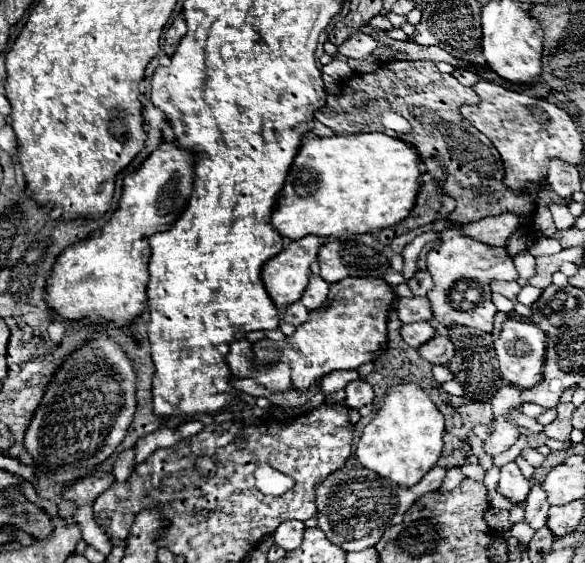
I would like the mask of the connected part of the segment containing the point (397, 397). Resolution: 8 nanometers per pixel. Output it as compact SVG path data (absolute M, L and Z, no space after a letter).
M398 384L386 394L372 422L364 428L356 446L356 460L382 478L388 478L402 488L410 488L436 466L438 458L442 456L442 436L444 416L428 398L428 394L416 384Z

